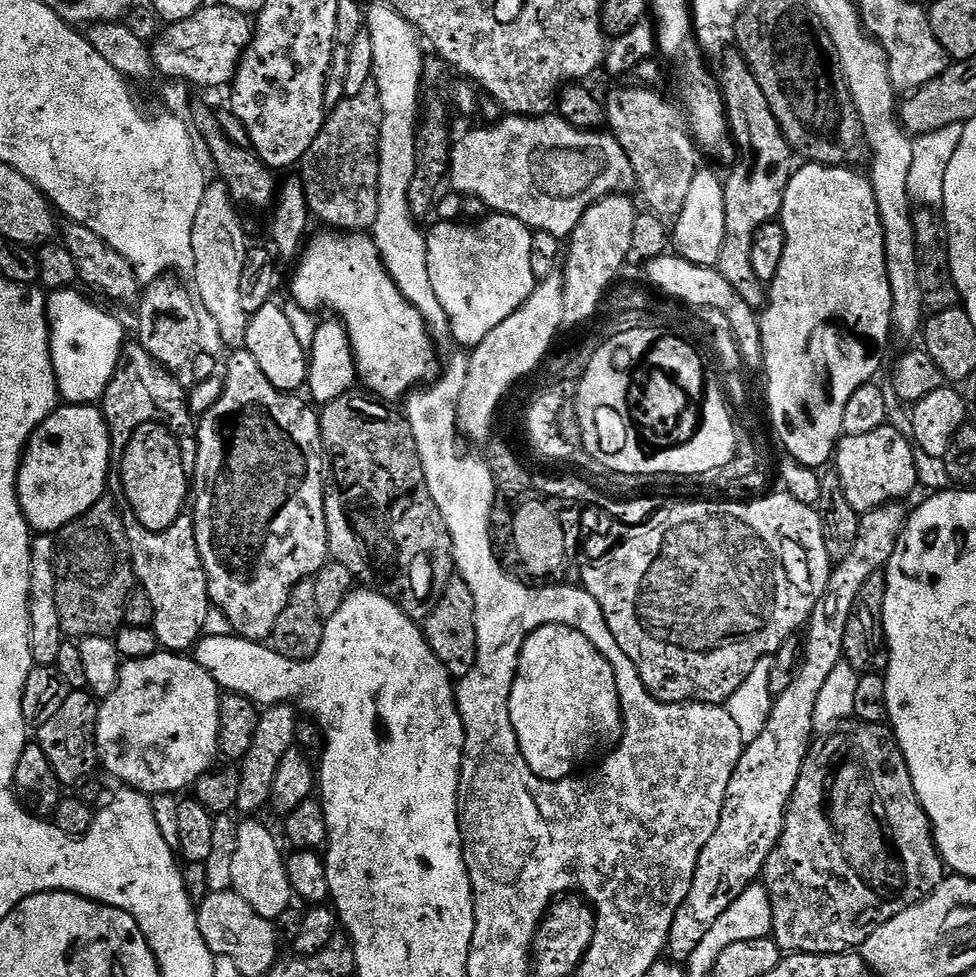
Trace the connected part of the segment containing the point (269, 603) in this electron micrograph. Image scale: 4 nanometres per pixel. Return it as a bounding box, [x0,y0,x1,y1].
[190,350,329,642]

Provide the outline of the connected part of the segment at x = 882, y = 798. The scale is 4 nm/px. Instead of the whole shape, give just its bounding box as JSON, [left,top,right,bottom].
[762,725,946,956]

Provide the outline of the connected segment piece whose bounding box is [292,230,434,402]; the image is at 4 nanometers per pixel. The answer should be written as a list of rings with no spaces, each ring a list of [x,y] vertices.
[[[324,230],[321,236],[310,240],[299,257],[300,265],[297,266],[296,277],[292,280],[292,296],[296,299],[297,306],[305,308],[308,312],[325,308],[326,311],[333,312],[331,315],[345,326],[352,343],[359,383],[364,383],[373,397],[384,402],[392,402],[388,400],[396,400],[399,396],[405,397],[417,386],[425,385],[428,382],[426,380],[434,372],[431,333],[428,332],[427,325],[416,308],[401,295],[396,284],[389,278],[384,264],[380,261],[380,251],[376,248],[375,240],[368,234],[337,234],[332,230]]]

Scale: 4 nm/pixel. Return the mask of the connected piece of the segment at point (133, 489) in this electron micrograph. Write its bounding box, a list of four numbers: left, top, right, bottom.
[120,422,190,532]

